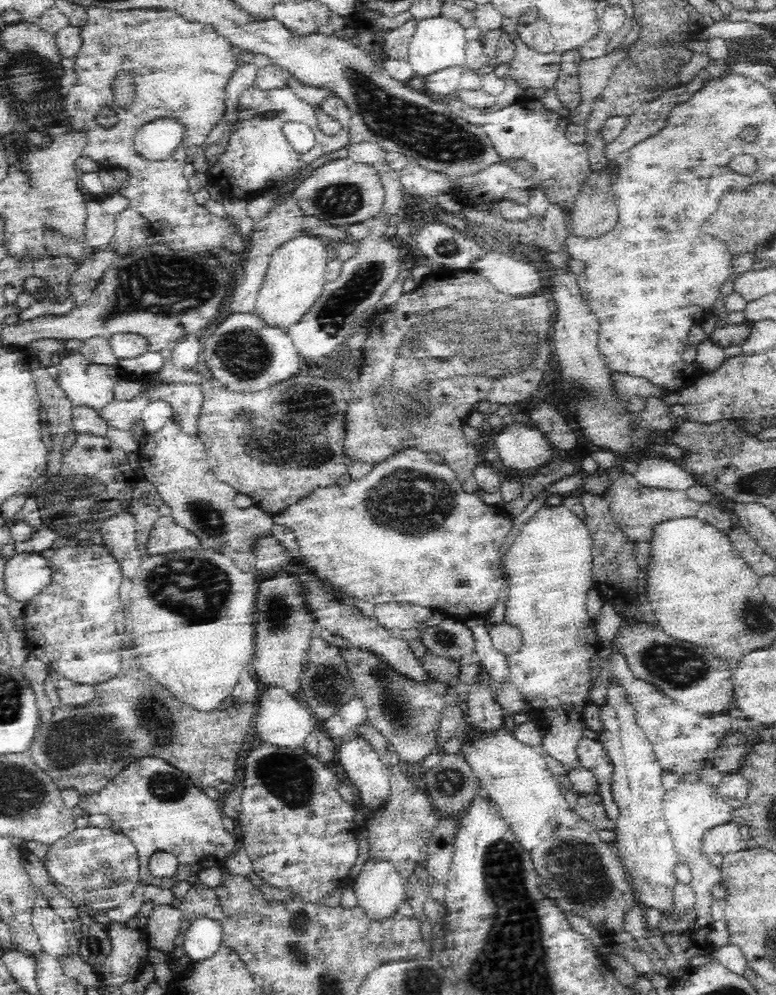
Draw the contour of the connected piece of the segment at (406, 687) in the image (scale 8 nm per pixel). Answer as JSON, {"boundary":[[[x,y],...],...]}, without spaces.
{"boundary":[[[340,645],[339,655],[344,659],[349,668],[352,680],[358,694],[363,694],[368,709],[368,722],[370,728],[376,728],[393,744],[402,762],[417,763],[423,761],[430,753],[440,752],[441,749],[435,744],[435,726],[437,725],[437,712],[444,706],[456,706],[454,700],[458,696],[455,687],[452,691],[444,693],[441,686],[423,686],[419,682],[412,682],[395,672],[392,672],[380,659],[366,652],[350,646]]]}

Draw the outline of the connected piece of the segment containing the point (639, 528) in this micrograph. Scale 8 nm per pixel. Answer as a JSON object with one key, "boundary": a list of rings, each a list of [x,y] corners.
{"boundary":[[[620,474],[612,480],[609,488],[602,496],[609,502],[614,521],[622,529],[628,540],[634,544],[651,539],[651,528],[662,521],[674,520],[678,517],[698,517],[700,520],[708,521],[722,532],[728,533],[739,526],[738,521],[730,512],[726,512],[722,506],[716,506],[712,502],[696,502],[688,496],[688,492],[682,489],[650,488],[640,484],[636,475]]]}

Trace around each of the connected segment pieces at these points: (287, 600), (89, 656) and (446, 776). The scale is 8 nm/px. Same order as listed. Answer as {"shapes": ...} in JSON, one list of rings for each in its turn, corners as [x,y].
{"shapes":[[[[288,575],[266,578],[258,594],[258,626],[256,626],[256,654],[250,667],[264,686],[287,688],[293,696],[300,697],[302,658],[308,652],[311,632],[315,628],[307,615],[296,580]]],[[[79,542],[55,548],[46,561],[52,572],[52,580],[42,592],[26,603],[23,613],[24,632],[32,654],[45,662],[50,671],[62,675],[74,684],[97,685],[114,678],[122,666],[122,634],[126,632],[124,608],[119,598],[119,589],[125,579],[121,562],[104,542]]],[[[441,751],[440,761],[425,774],[425,788],[440,814],[462,814],[482,793],[481,782],[458,752]]]]}

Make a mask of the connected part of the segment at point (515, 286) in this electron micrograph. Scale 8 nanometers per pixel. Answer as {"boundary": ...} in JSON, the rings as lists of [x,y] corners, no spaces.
{"boundary":[[[494,252],[474,264],[473,272],[484,275],[498,292],[512,297],[540,294],[540,274],[526,261]]]}

